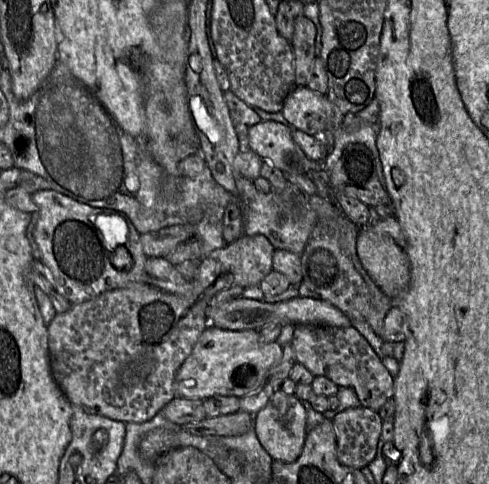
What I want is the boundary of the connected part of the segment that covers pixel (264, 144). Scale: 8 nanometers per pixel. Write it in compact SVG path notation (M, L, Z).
M260 121L248 131L248 147L286 174L307 174L323 162L309 159L292 138L292 128L275 121Z

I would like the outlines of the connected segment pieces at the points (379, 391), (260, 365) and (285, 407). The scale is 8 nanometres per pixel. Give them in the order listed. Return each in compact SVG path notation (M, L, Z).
M296 325L292 337L296 360L312 375L325 376L338 387L352 388L361 406L376 412L394 395L394 378L368 341L353 326Z
M208 324L194 345L191 354L176 372L174 381L176 395L198 400L216 395L233 395L241 398L261 386L267 377L268 371L281 360L282 355L283 347L276 341L271 343L262 342L257 330L230 331Z
M275 392L267 404L253 415L255 434L273 460L291 463L298 459L306 439L307 414L301 401L294 395Z

